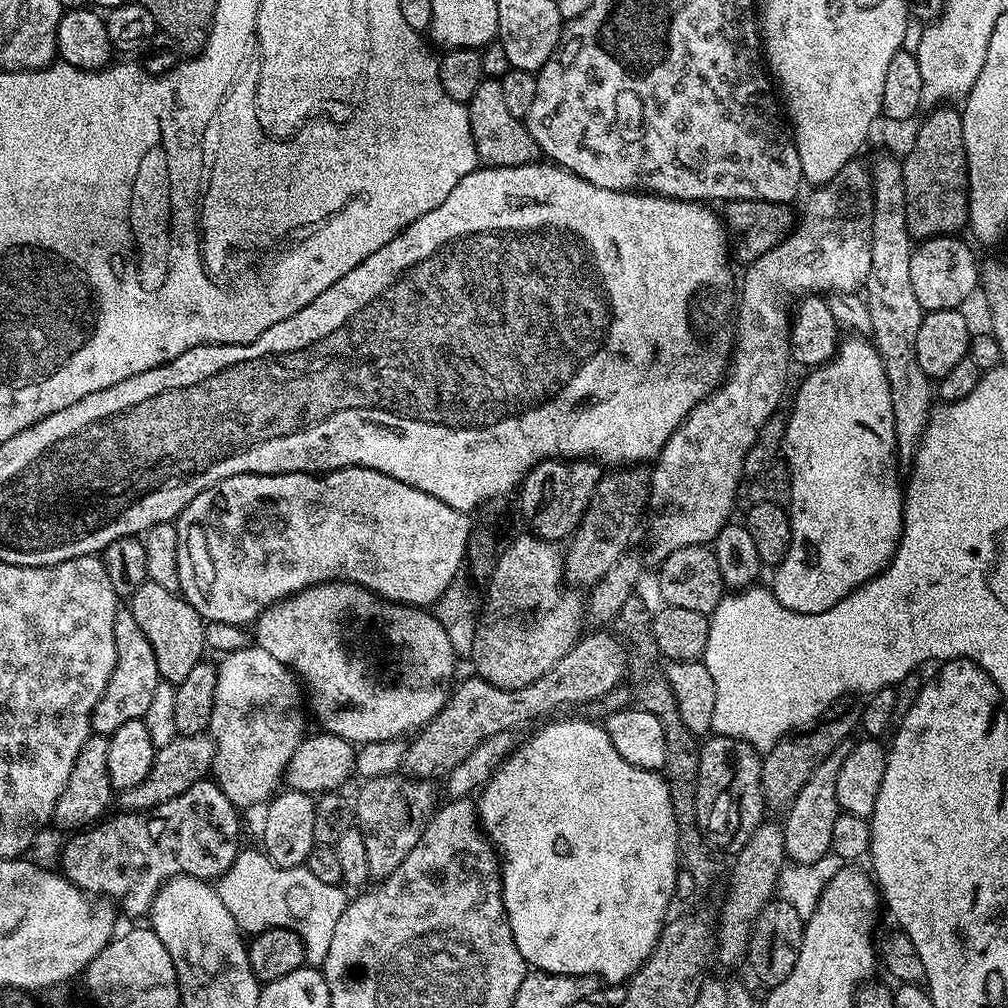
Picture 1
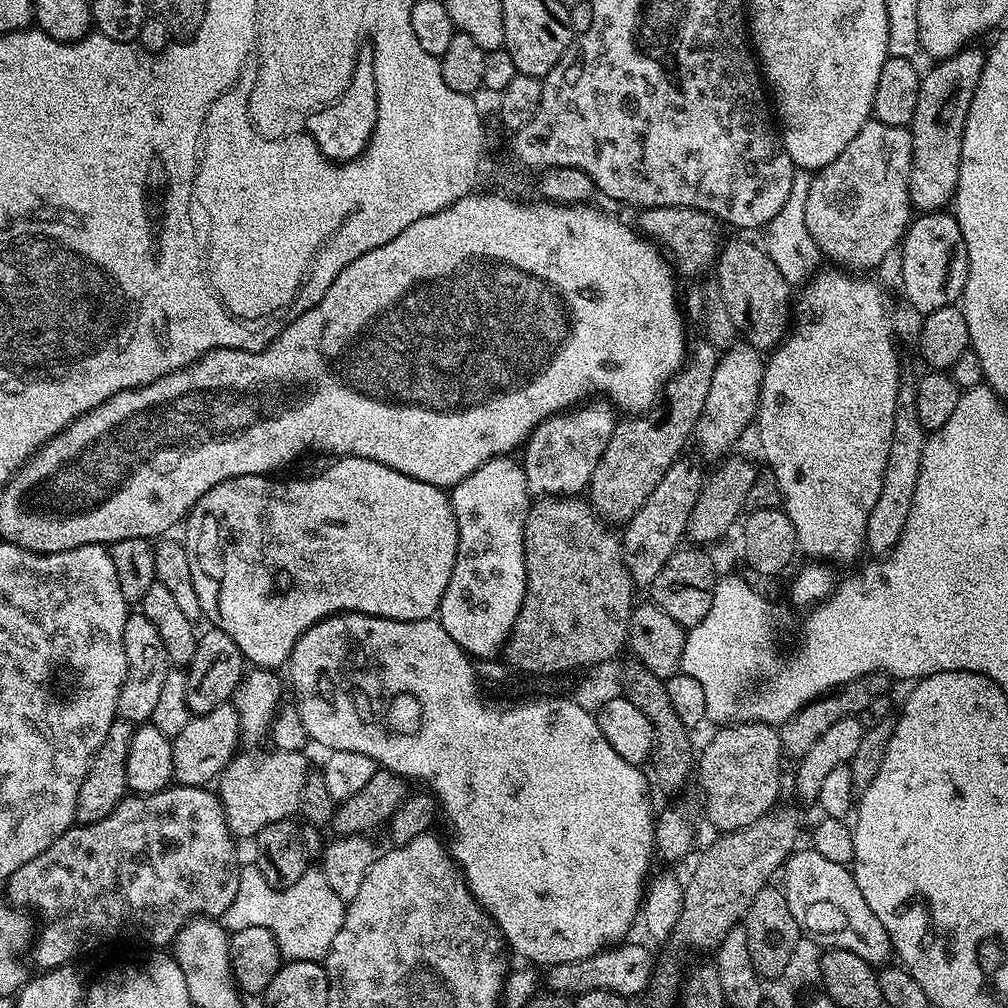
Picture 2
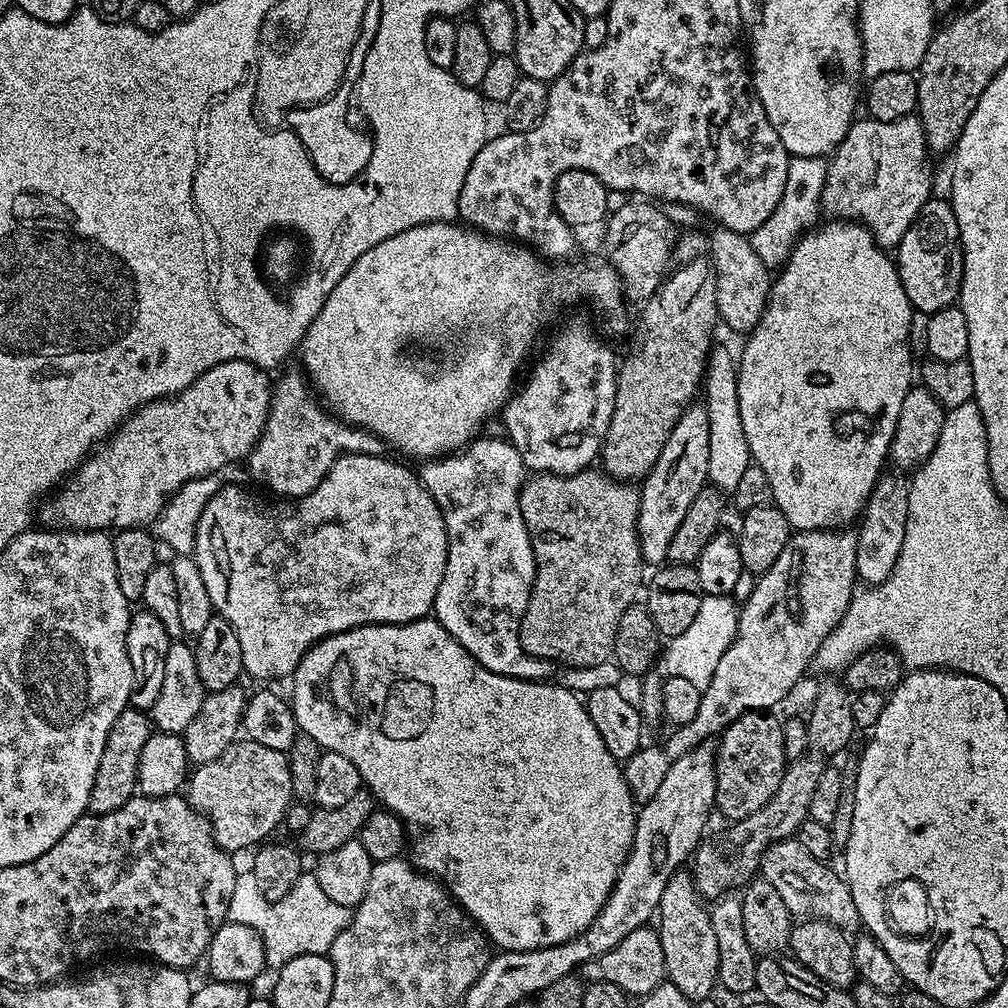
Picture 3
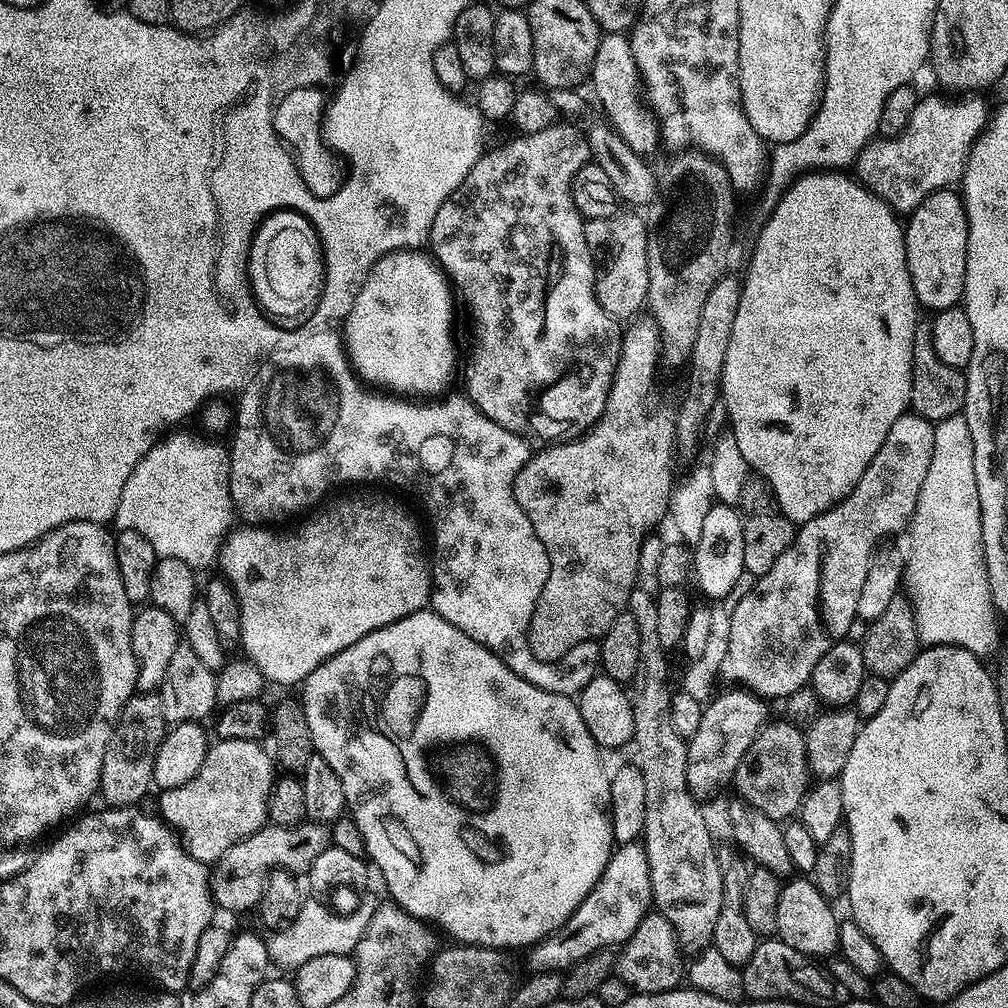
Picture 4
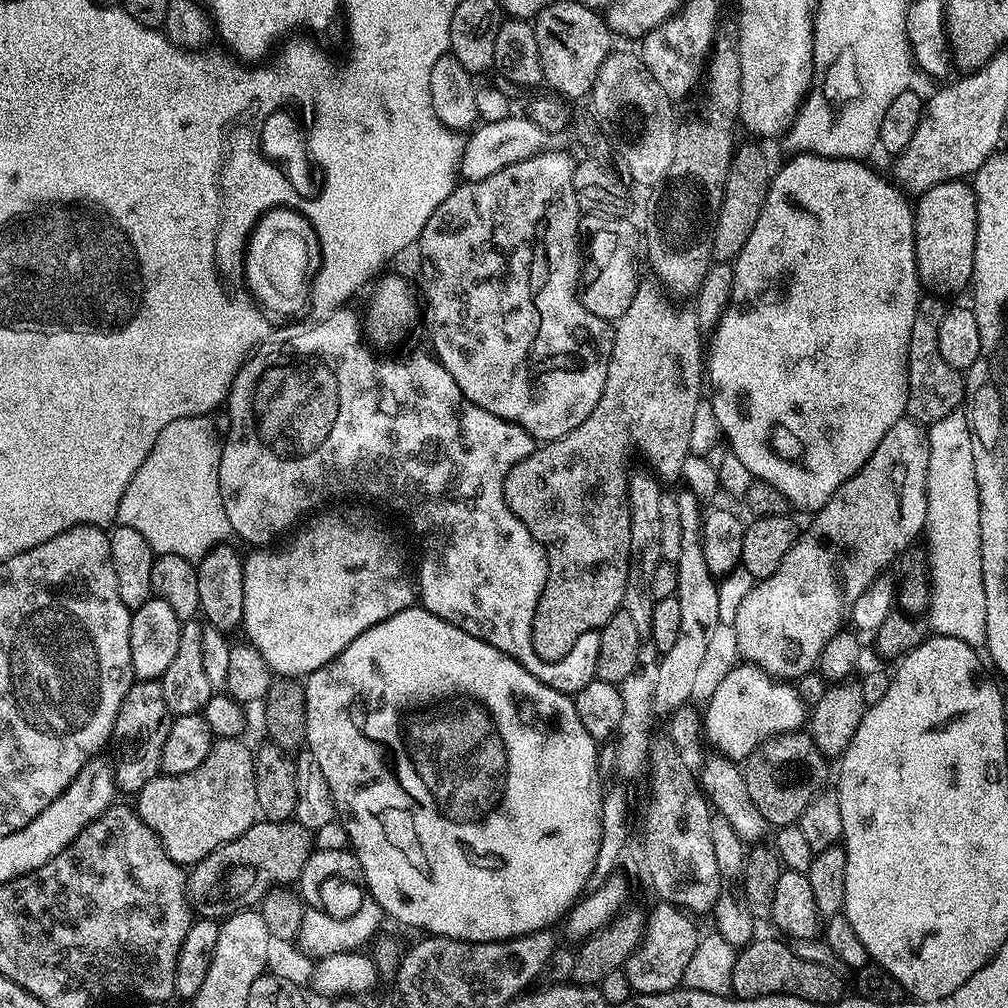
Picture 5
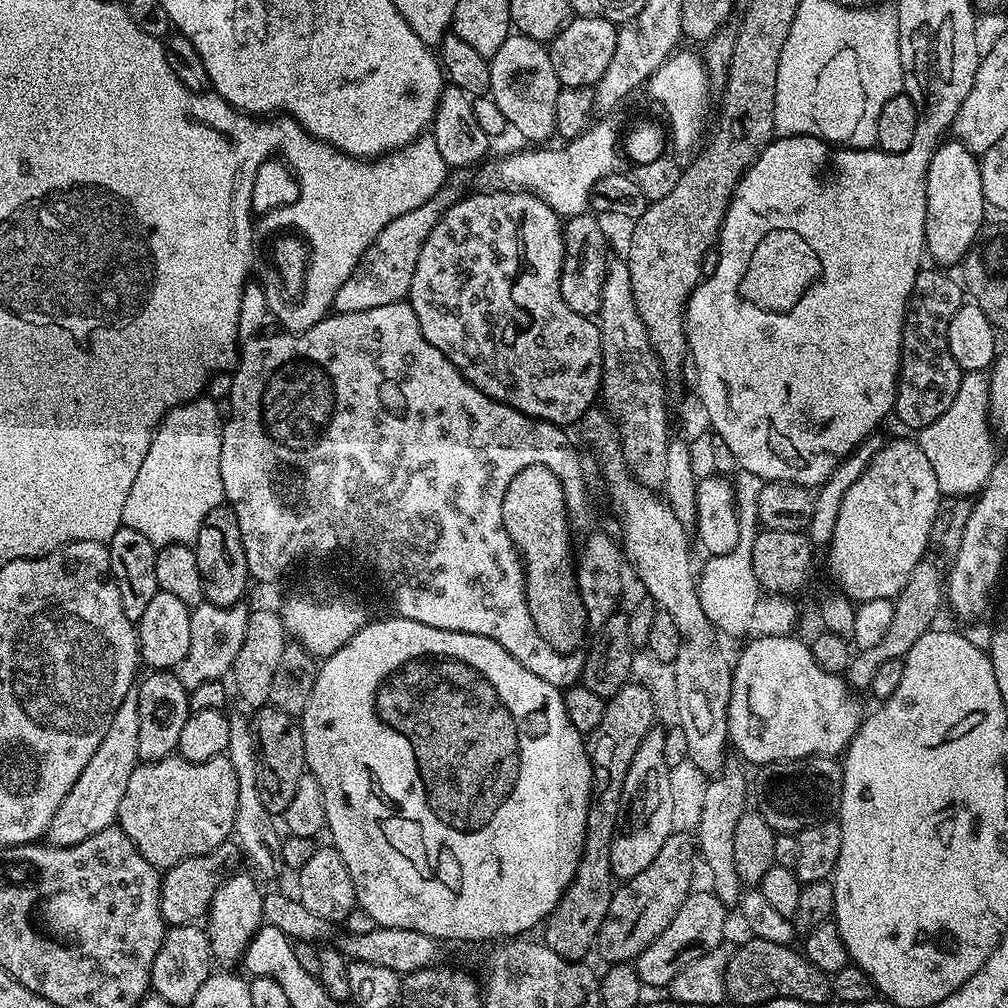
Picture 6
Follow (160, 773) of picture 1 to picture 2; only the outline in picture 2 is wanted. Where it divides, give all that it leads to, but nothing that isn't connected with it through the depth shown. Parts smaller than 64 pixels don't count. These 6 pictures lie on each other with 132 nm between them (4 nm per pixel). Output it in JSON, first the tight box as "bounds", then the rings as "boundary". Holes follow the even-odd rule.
{"bounds":[171,703,242,788],"boundary":[[[231,703],[210,710],[210,714],[193,716],[190,722],[186,722],[186,730],[182,730],[182,734],[171,737],[174,758],[173,781],[177,785],[185,784],[195,788],[211,785],[211,780],[213,783],[232,761],[232,757],[237,755],[236,743],[239,740],[242,740],[242,733],[238,713]]]}

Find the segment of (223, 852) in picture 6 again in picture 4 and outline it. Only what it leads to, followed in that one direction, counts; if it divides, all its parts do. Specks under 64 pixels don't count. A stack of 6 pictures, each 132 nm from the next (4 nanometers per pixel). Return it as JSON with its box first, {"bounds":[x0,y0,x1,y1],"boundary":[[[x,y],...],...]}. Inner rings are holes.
{"bounds":[210,822,332,912],"boundary":[[[305,822],[293,828],[287,828],[269,823],[258,829],[242,842],[230,846],[230,850],[226,850],[226,854],[222,854],[222,858],[217,860],[211,869],[210,879],[215,907],[217,909],[225,908],[228,912],[244,912],[247,908],[255,909],[262,899],[262,877],[265,874],[274,868],[285,868],[287,872],[293,874],[306,874],[310,870],[310,866],[314,866],[314,858],[318,858],[318,854],[322,854],[322,850],[329,848],[331,842],[332,834],[327,824]]]}

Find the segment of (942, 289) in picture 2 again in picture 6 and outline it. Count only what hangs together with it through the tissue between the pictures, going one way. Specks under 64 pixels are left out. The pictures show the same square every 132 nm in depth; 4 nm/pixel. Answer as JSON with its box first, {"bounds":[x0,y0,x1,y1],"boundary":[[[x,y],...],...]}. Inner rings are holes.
{"bounds":[924,138,986,265],"boundary":[[[955,138],[945,139],[937,144],[926,174],[926,230],[924,231],[924,247],[930,260],[932,256],[933,265],[959,265],[963,261],[970,246],[979,236],[981,228],[985,227],[984,208],[986,209],[986,201],[982,190],[982,174],[977,153],[972,152]]]}

